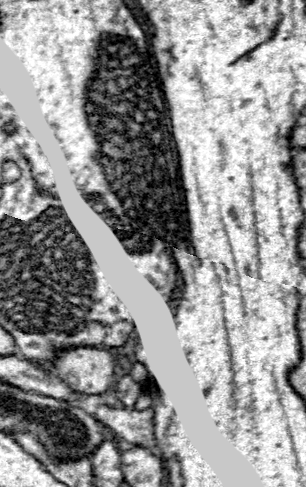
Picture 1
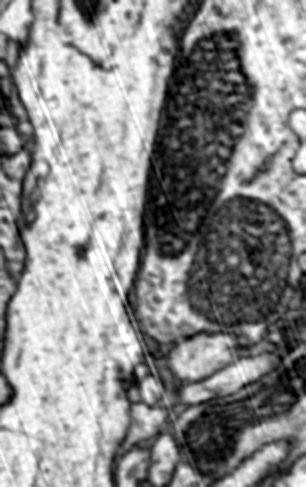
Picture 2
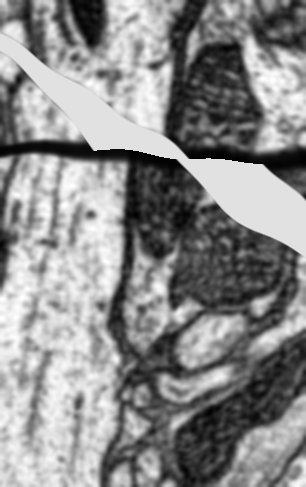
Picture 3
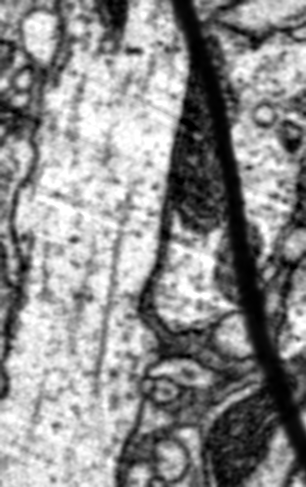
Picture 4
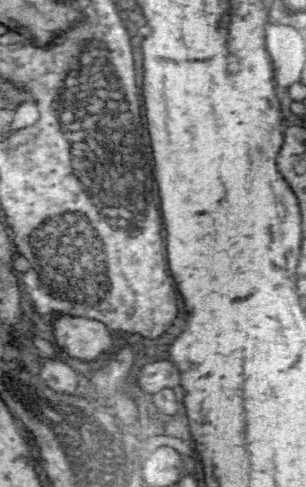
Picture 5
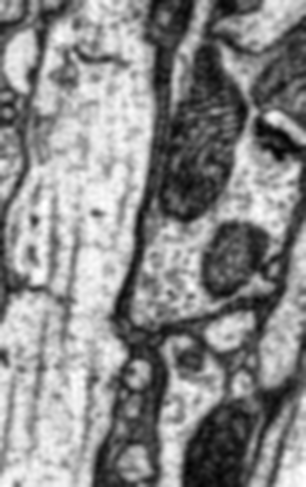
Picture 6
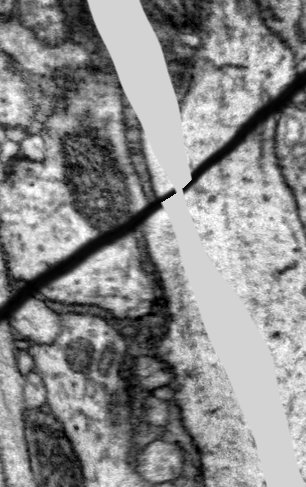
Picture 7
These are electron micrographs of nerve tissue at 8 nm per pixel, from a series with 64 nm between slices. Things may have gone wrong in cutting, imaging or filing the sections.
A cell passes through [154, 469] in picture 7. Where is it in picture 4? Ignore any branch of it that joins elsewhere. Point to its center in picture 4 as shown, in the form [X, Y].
[171, 458]

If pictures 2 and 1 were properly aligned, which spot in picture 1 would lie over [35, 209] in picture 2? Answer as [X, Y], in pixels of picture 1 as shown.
[294, 207]

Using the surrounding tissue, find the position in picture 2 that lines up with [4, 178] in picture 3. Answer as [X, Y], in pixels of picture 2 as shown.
[15, 179]

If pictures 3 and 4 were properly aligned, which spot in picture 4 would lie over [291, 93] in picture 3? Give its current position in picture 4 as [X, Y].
[276, 73]

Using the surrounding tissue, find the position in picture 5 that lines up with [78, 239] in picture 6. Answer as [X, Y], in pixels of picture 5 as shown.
[227, 239]

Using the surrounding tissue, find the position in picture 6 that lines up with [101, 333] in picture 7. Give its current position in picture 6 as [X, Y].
[169, 339]

